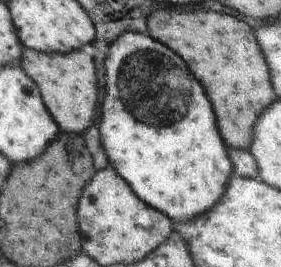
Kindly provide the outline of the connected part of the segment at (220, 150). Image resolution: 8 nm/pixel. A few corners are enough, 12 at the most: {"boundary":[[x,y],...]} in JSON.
{"boundary":[[150,35],[109,45],[100,140],[185,223],[234,170],[211,102]]}

